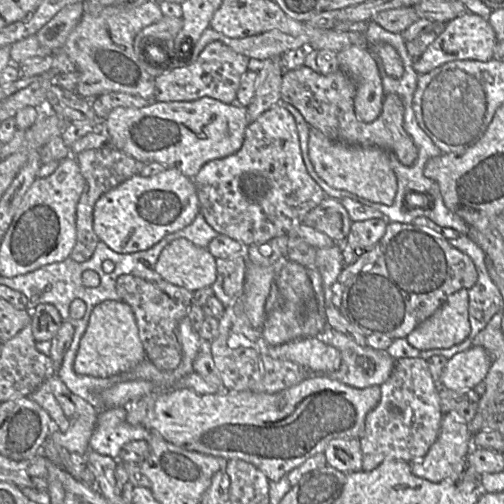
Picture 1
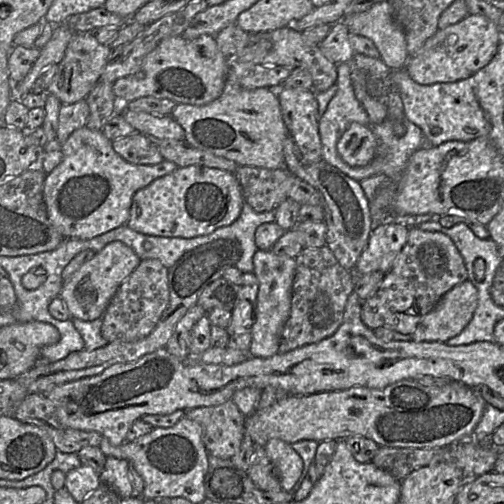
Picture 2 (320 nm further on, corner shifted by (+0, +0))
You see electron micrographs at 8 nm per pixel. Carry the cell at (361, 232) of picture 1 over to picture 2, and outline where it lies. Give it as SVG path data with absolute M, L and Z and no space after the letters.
M401 223L375 224L368 244L355 266L357 275L373 271L387 273L407 242L409 227Z

